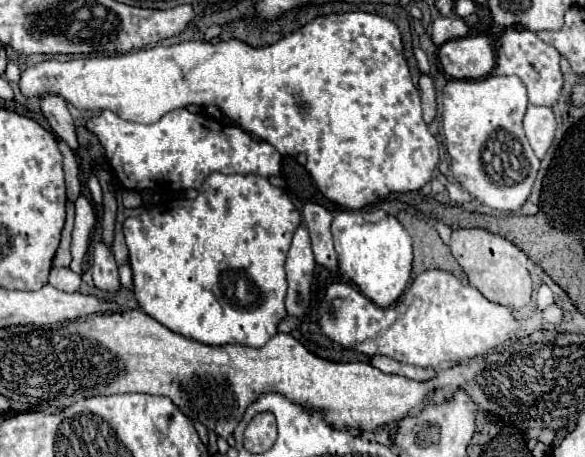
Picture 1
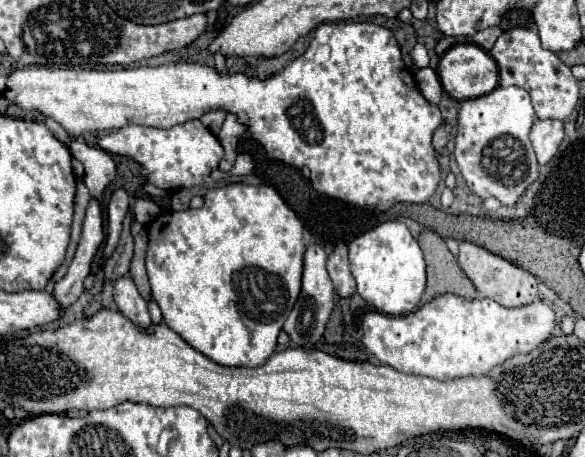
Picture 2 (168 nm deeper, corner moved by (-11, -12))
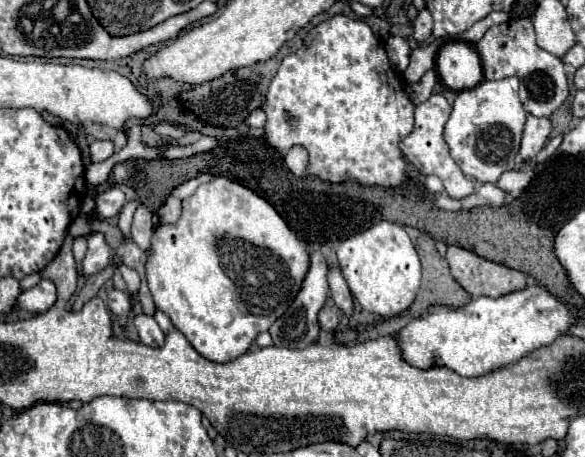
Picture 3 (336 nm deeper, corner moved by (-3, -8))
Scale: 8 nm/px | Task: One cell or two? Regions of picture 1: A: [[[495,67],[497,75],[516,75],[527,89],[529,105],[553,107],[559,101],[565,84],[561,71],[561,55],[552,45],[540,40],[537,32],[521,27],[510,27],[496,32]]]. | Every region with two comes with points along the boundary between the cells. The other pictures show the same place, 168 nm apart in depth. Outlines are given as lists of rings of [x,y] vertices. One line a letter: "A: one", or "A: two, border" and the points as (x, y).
A: one

